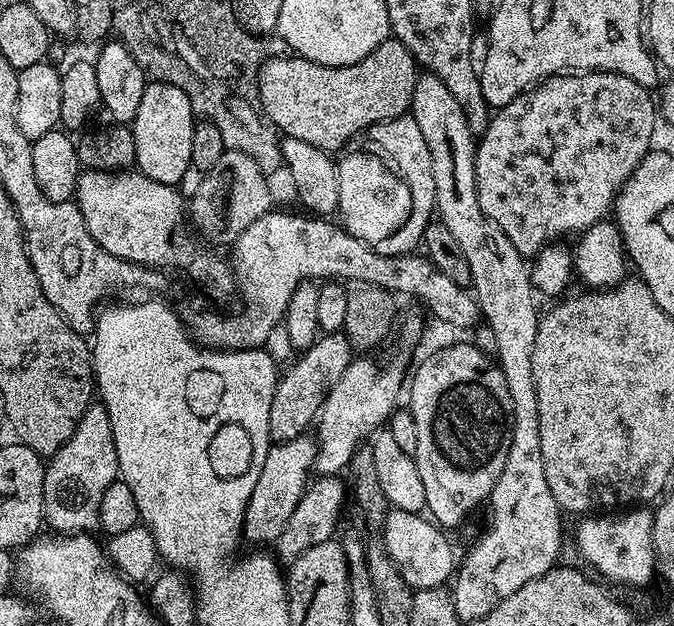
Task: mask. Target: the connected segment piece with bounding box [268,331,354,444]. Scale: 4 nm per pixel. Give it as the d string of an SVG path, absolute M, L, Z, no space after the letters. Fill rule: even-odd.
M343 331L327 333L323 338L317 338L308 348L299 353L296 364L283 369L282 375L276 381L274 402L270 402L269 441L281 444L305 435L315 425L320 407L324 400L334 390L334 382L346 374L346 366L354 359L352 344L344 337Z

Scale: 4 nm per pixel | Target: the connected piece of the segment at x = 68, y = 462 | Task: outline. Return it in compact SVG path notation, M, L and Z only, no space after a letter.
M99 402L88 405L74 434L47 461L44 470L44 518L56 534L88 534L99 525L98 506L106 486L118 479L120 467L108 411Z

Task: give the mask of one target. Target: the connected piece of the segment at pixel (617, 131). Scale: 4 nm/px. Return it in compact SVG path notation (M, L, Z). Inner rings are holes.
M580 70L575 74L557 74L555 76L549 76L543 82L535 85L531 90L525 90L520 93L519 96L513 98L507 106L499 109L489 119L488 128L485 130L484 135L479 137L476 146L476 185L478 186L478 206L482 210L482 214L486 214L486 218L490 218L490 222L494 222L498 226L498 230L502 230L502 234L506 234L506 238L510 238L510 242L514 242L514 250L518 250L521 256L525 258L535 257L537 252L540 252L544 248L547 248L549 244L559 241L560 236L572 236L575 237L577 234L584 232L590 226L601 223L605 219L604 216L613 211L614 205L616 203L616 196L622 190L622 186L630 178L630 174L634 174L636 167L642 162L642 158L645 154L650 151L653 147L652 135L656 132L656 120L658 121L658 104L657 101L652 98L653 93L649 89L642 87L638 82L634 82L634 78L626 78L626 74L614 74L613 72L598 72L595 70Z

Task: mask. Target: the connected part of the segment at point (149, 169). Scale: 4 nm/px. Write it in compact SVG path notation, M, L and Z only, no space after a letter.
M165 82L145 83L142 102L138 102L138 114L132 119L130 125L134 134L134 154L136 155L135 167L146 178L154 178L159 184L179 185L183 178L192 168L191 160L191 136L194 125L194 113L190 106L190 98L174 86Z

